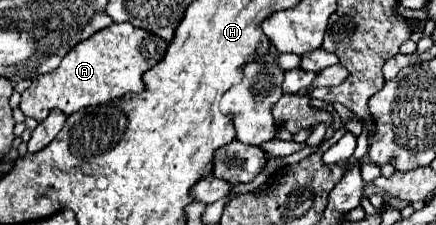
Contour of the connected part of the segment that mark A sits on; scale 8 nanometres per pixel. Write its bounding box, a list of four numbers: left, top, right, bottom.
[20,23,168,123]

